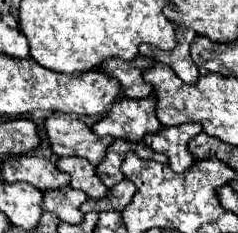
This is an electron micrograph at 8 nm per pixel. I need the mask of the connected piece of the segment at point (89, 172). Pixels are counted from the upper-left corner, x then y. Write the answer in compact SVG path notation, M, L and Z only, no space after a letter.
M61 157L57 161L57 167L71 175L69 187L87 193L89 199L103 199L107 195L109 189L99 181L99 177L95 175L95 167L87 159L83 159L83 157Z

